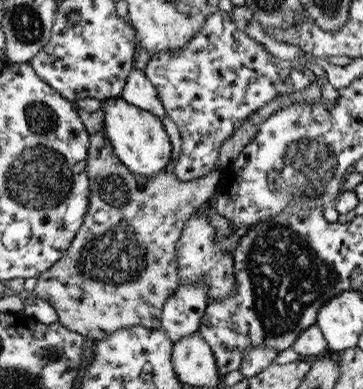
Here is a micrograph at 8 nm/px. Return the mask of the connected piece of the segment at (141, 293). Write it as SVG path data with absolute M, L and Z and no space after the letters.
M105 133L90 135L87 158L89 206L72 244L64 256L37 277L34 295L51 304L58 313L58 322L86 339L103 340L118 329L140 325L147 329L161 328L165 302L180 286L176 243L186 221L204 206L210 205L218 191L220 172L216 168L197 180L181 181L170 170L152 177L131 173L115 155Z

